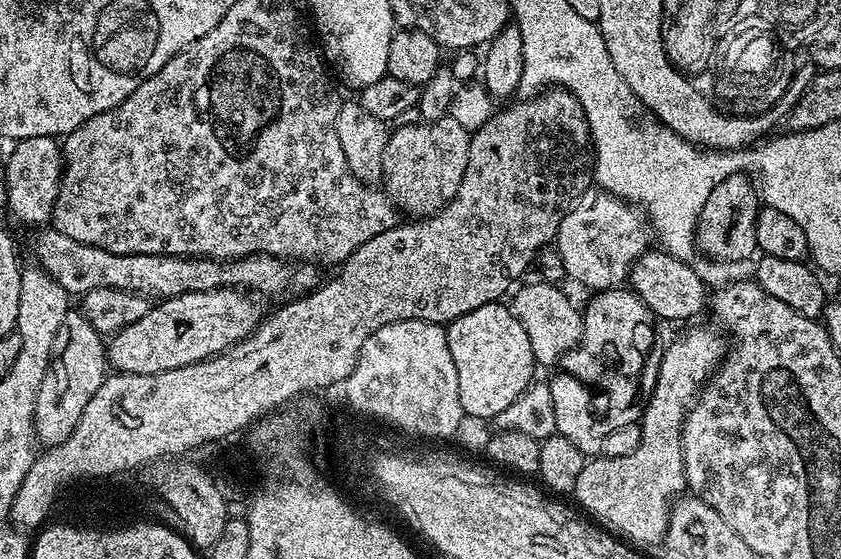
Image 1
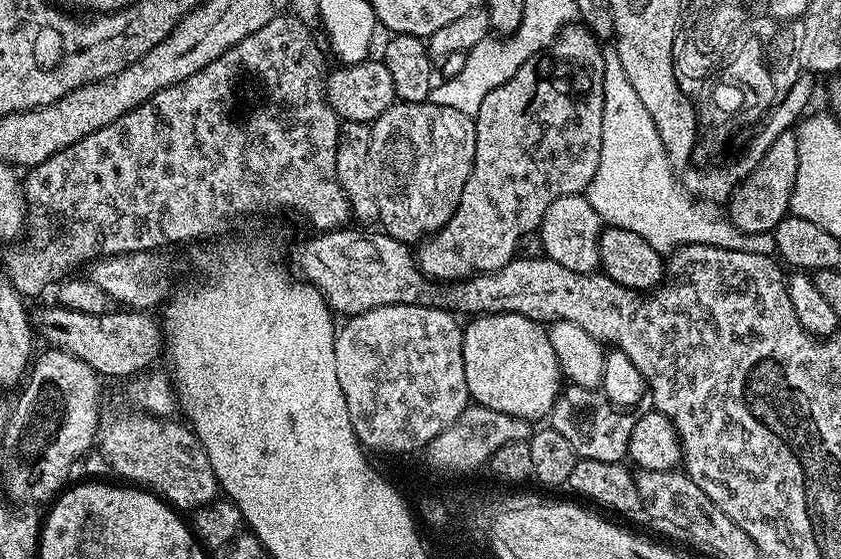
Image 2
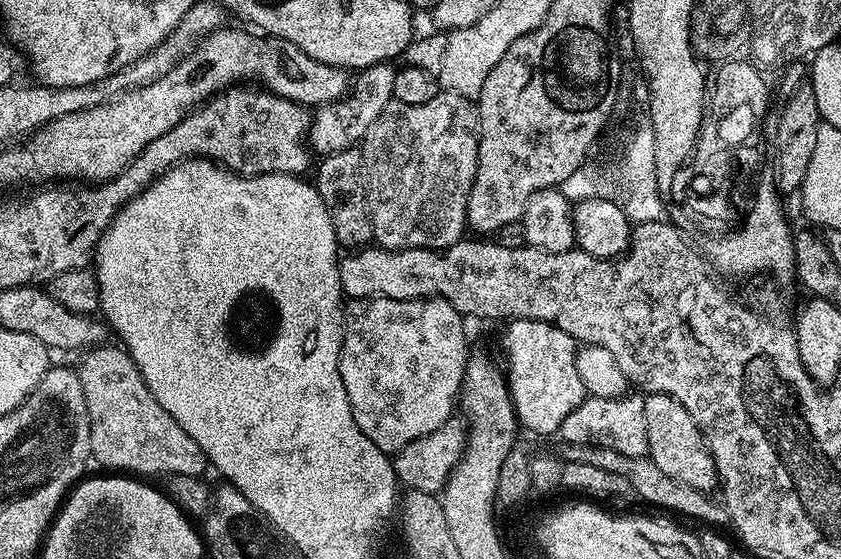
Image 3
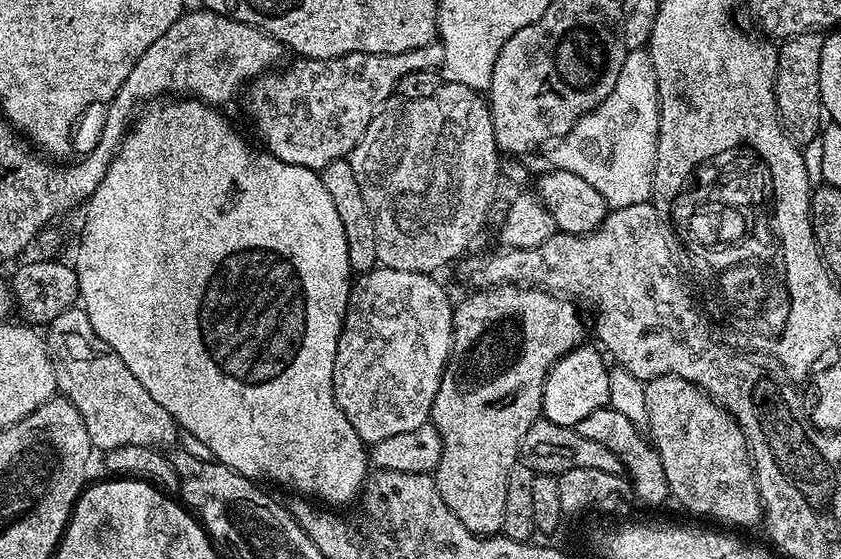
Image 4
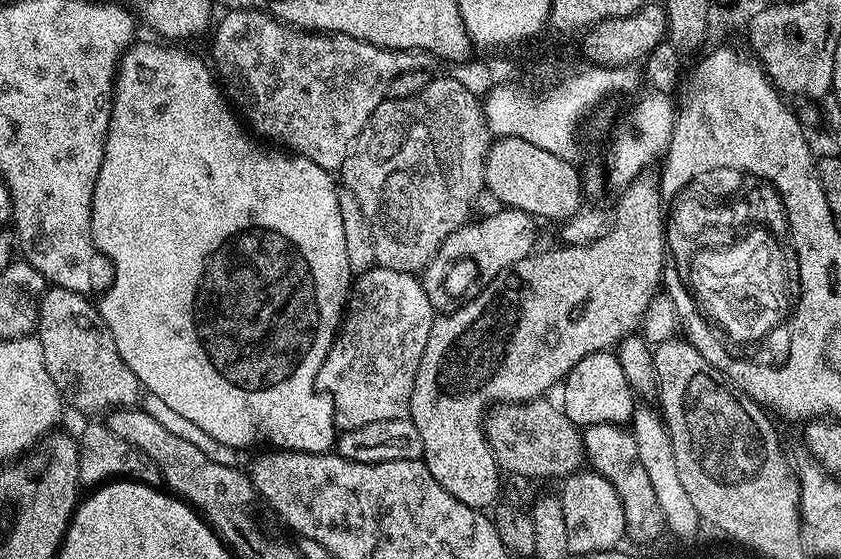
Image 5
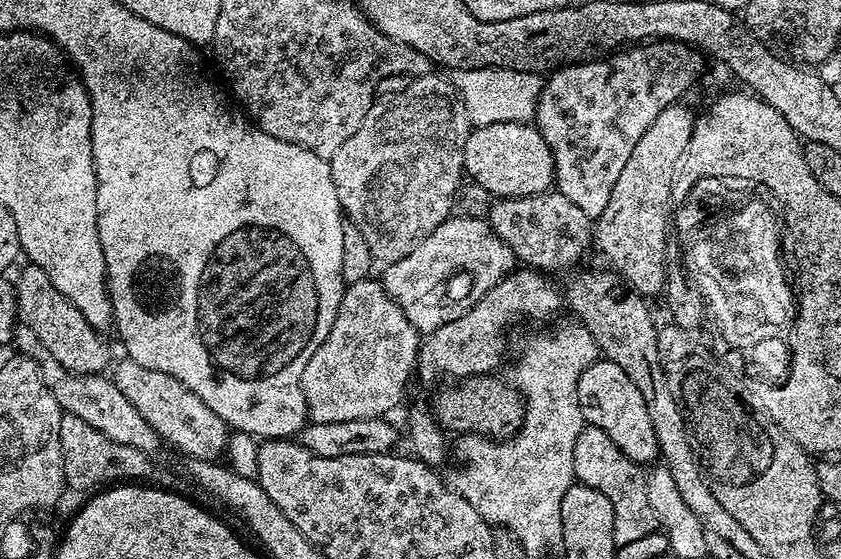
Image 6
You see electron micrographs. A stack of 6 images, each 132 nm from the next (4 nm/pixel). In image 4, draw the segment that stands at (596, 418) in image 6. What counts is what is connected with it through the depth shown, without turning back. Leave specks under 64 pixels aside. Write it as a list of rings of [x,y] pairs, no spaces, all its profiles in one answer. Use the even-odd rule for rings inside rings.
[[[581,346],[572,352],[567,352],[548,371],[548,380],[544,383],[544,393],[542,394],[543,419],[554,422],[558,426],[575,428],[578,422],[582,422],[582,418],[586,418],[586,414],[594,414],[594,410],[609,407],[609,365],[604,365],[605,357],[599,347],[588,347]]]

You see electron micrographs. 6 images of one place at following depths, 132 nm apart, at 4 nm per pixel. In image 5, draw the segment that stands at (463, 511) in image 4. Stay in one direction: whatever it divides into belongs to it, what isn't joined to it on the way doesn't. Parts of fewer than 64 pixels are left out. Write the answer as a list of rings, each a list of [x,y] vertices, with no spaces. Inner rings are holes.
[[[651,174],[639,176],[637,180],[625,186],[617,196],[620,197],[616,200],[616,213],[614,211],[611,213],[610,227],[603,236],[588,244],[559,246],[560,248],[552,248],[549,252],[533,251],[531,256],[522,258],[522,262],[514,262],[514,266],[497,274],[482,290],[482,294],[465,299],[460,307],[452,312],[437,315],[433,319],[430,338],[426,338],[426,350],[422,350],[422,362],[418,362],[418,374],[414,374],[414,394],[410,394],[407,419],[412,420],[414,426],[418,426],[418,435],[422,437],[424,451],[422,459],[430,474],[434,474],[434,482],[438,482],[442,490],[454,494],[458,502],[466,502],[466,506],[471,508],[488,510],[501,499],[499,496],[502,469],[496,463],[496,454],[489,446],[488,439],[484,437],[484,422],[489,409],[497,404],[523,404],[529,400],[541,399],[555,384],[557,387],[570,369],[578,362],[582,362],[582,358],[595,352],[609,351],[613,346],[619,345],[625,336],[633,335],[641,327],[652,300],[657,299],[659,292],[656,291],[659,290],[660,279],[664,276],[664,232],[666,236],[664,208],[660,205],[660,181]]]

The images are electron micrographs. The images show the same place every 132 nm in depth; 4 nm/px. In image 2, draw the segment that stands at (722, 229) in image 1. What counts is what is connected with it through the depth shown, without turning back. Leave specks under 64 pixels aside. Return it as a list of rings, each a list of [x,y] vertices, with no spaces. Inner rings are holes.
[[[795,131],[780,132],[771,137],[770,150],[764,152],[758,166],[750,175],[741,180],[738,187],[726,201],[727,219],[731,227],[740,232],[749,232],[756,236],[759,232],[775,233],[778,222],[789,215],[792,206],[792,191],[796,185],[798,162],[796,161],[796,134]]]

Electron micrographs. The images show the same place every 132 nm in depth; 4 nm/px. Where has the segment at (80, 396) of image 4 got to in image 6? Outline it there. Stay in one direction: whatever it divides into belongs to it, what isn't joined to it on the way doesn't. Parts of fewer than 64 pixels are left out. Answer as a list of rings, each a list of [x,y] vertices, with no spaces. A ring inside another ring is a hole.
[[[31,262],[25,265],[20,272],[20,277],[15,277],[14,280],[16,307],[20,314],[24,314],[23,323],[30,330],[34,330],[34,334],[43,342],[44,348],[50,350],[67,367],[68,372],[103,373],[104,367],[108,368],[110,364],[105,337],[97,332],[94,326],[90,326],[90,322],[86,322],[86,318],[82,316],[82,310],[78,310],[78,306],[71,304],[60,293],[58,286],[50,282],[44,268]]]

